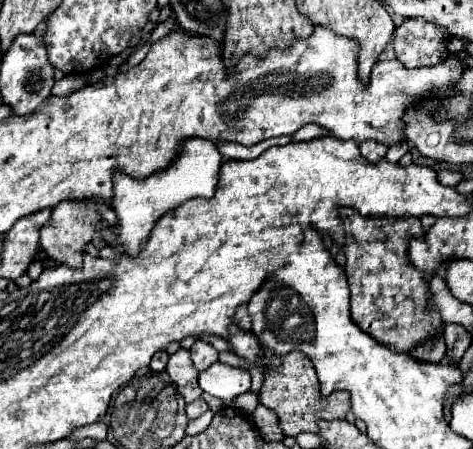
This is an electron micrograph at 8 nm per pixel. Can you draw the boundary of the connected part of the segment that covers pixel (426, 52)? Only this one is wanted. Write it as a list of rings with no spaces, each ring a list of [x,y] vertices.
[[[406,19],[394,31],[394,51],[406,67],[426,67],[440,63],[448,53],[450,33],[424,19]]]

